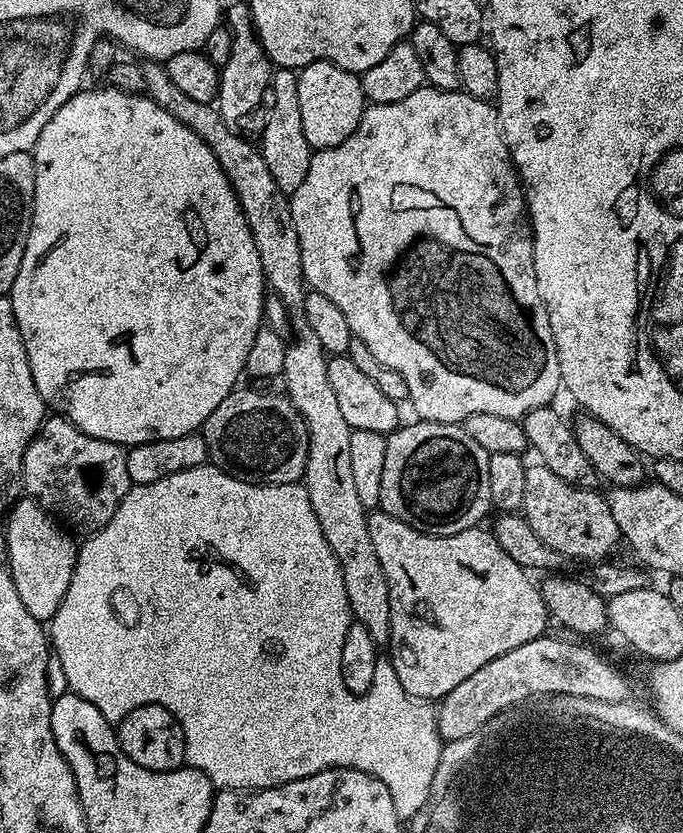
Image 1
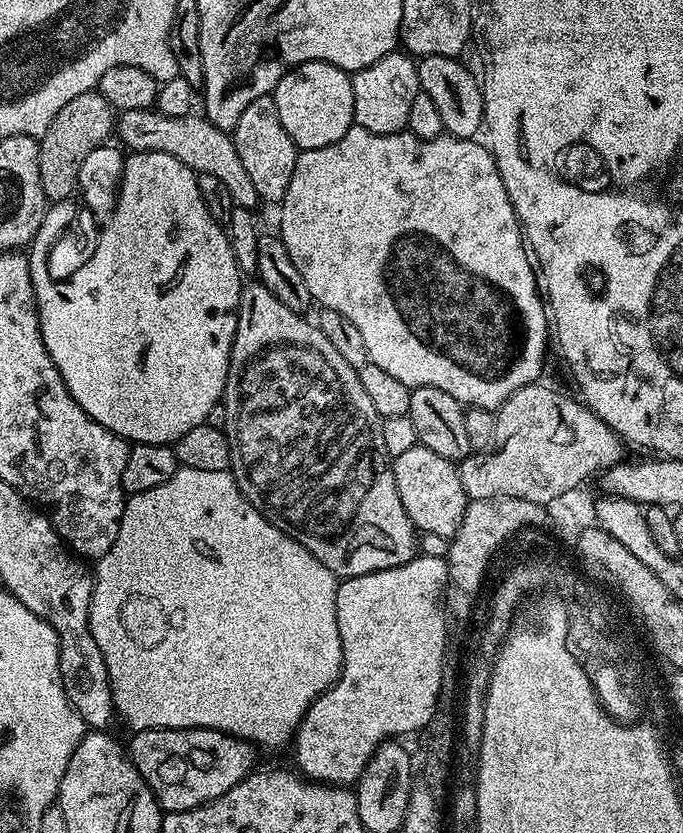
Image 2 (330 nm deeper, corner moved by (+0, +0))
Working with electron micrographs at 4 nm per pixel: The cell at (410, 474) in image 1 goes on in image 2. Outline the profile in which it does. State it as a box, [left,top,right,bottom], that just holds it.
[392,442,469,537]

